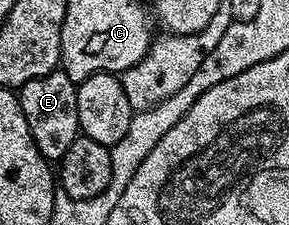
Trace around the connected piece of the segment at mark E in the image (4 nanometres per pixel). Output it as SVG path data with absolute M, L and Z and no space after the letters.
M57 70L42 78L34 78L18 89L22 114L26 114L26 126L30 126L33 145L38 146L49 162L61 160L66 150L70 150L70 142L81 135L76 85L77 81L71 80L62 70Z

